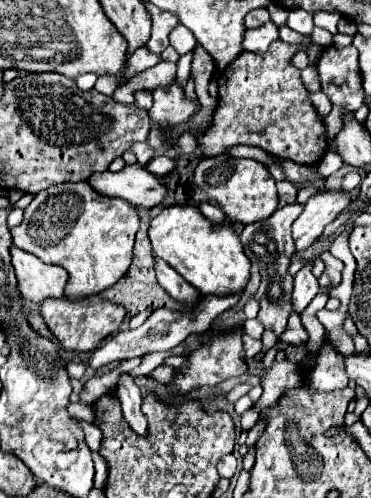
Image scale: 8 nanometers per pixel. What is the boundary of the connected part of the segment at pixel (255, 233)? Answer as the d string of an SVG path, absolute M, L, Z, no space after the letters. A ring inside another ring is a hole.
M289 202L283 208L277 208L263 222L249 224L241 232L245 254L251 262L257 264L257 268L261 272L261 286L255 294L255 298L261 306L257 320L265 326L265 330L271 330L277 338L283 336L283 332L287 328L287 318L293 312L293 304L291 304L293 278L287 274L287 268L291 264L291 256L295 252L295 244L293 244L293 238L291 238L291 224L303 212L303 208L305 208L305 204L301 204L301 202Z

